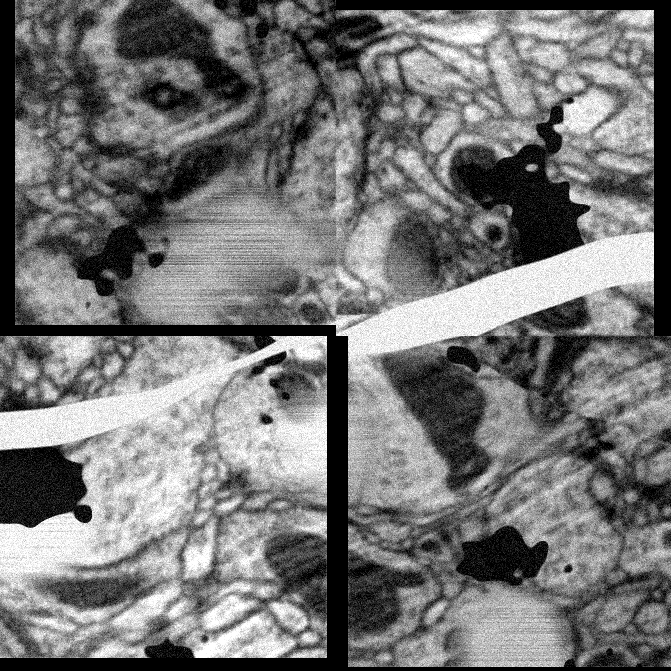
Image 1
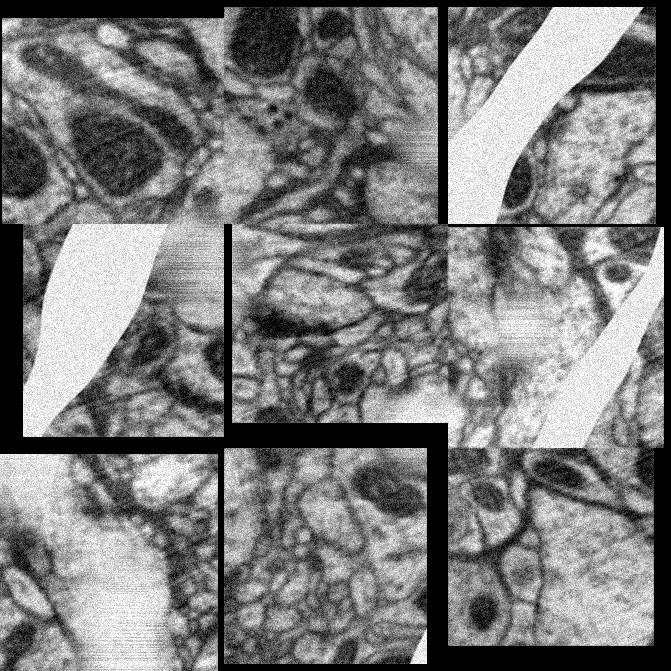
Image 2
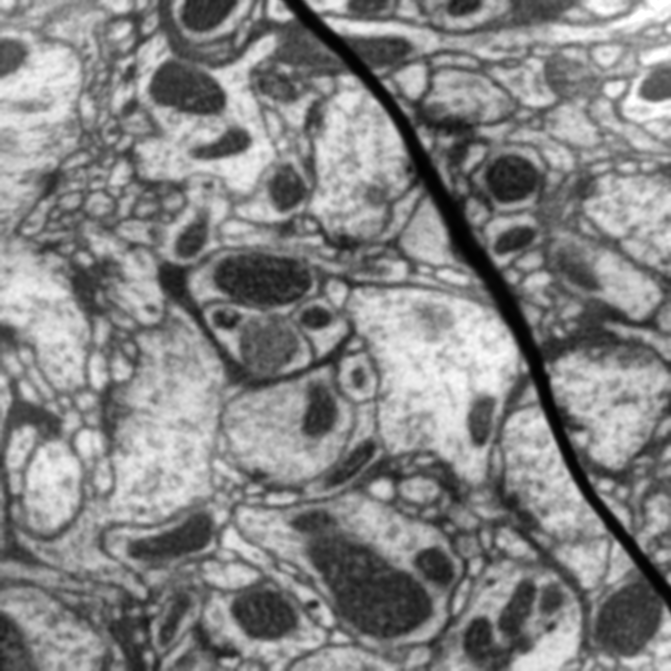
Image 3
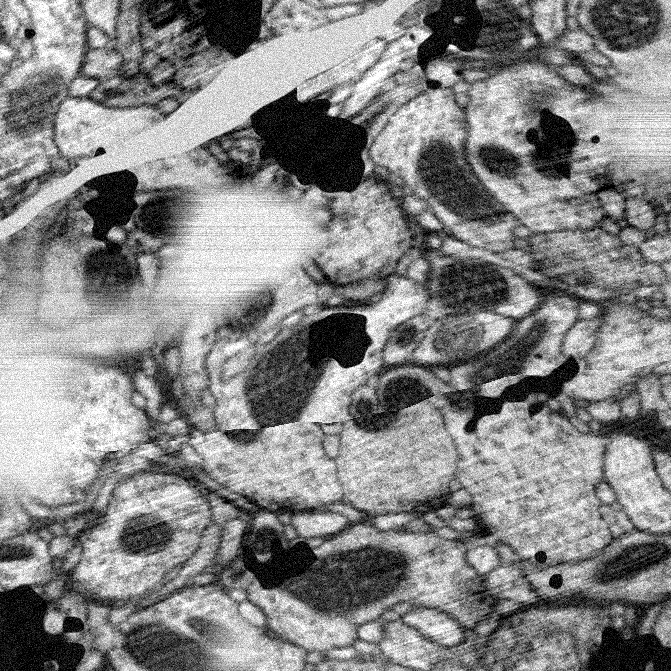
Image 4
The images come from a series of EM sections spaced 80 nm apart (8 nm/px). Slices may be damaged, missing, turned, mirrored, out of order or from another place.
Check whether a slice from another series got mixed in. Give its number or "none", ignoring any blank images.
none

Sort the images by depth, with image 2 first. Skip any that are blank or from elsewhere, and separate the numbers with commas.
2, 3, 1, 4

